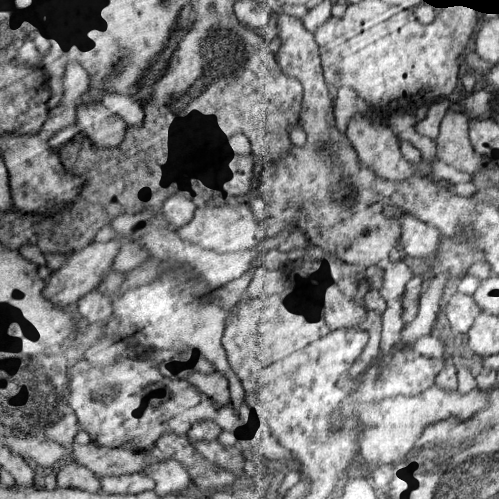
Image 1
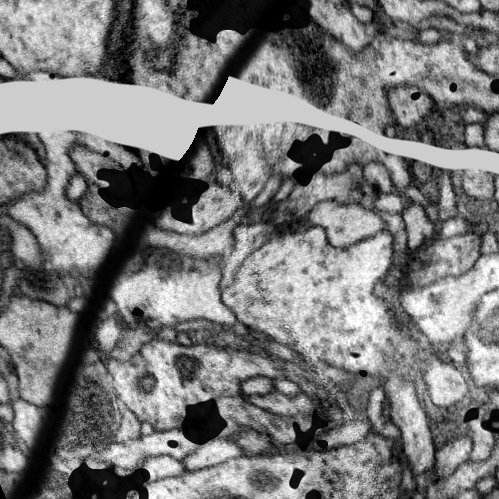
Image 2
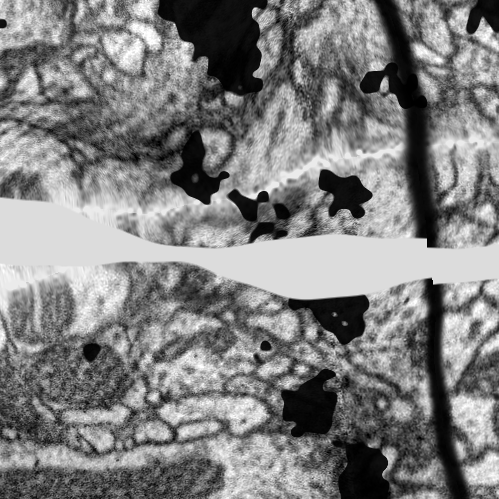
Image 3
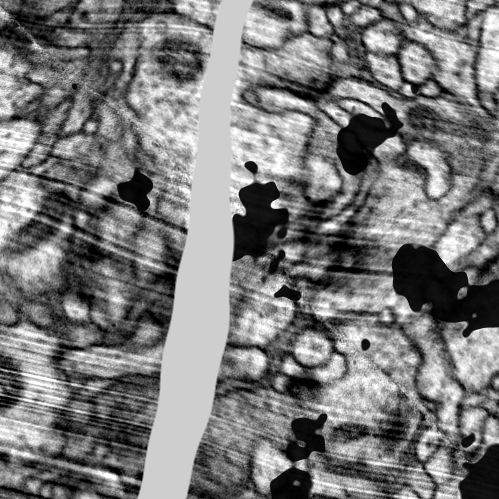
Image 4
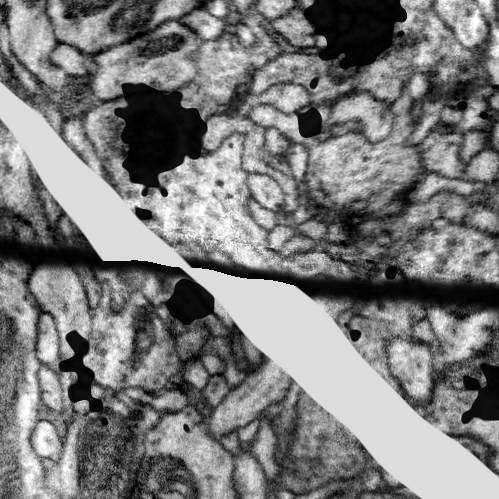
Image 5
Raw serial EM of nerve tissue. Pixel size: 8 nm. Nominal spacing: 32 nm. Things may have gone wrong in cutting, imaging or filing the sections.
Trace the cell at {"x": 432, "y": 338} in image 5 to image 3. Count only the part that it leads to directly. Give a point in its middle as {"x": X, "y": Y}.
{"x": 148, "y": 33}

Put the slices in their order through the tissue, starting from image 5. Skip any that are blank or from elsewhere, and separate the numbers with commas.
5, 4, 3, 1, 2

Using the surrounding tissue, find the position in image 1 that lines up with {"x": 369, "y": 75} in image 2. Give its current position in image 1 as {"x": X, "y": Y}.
{"x": 396, "y": 207}

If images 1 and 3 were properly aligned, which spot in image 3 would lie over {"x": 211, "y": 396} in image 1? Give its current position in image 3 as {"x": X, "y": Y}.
{"x": 278, "y": 333}

